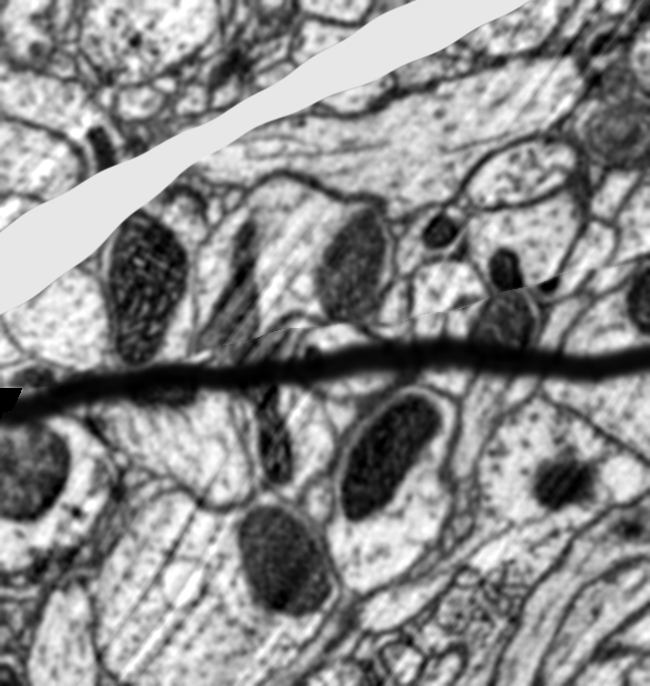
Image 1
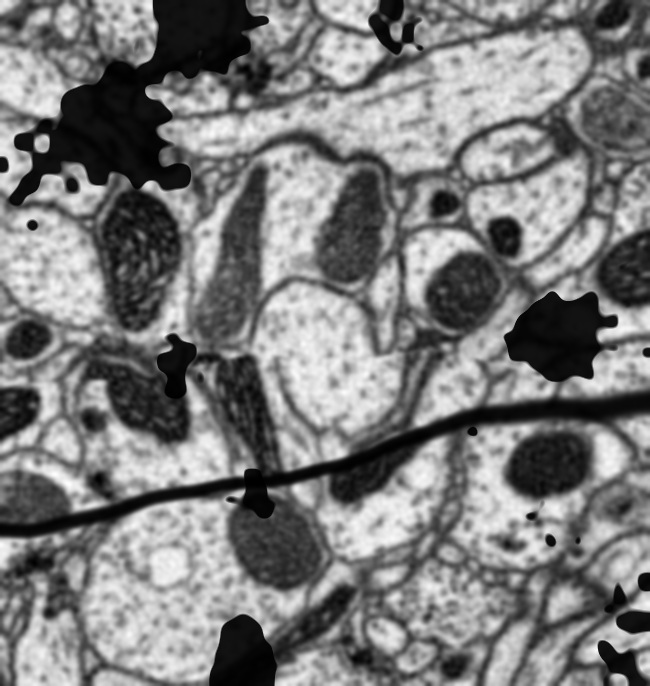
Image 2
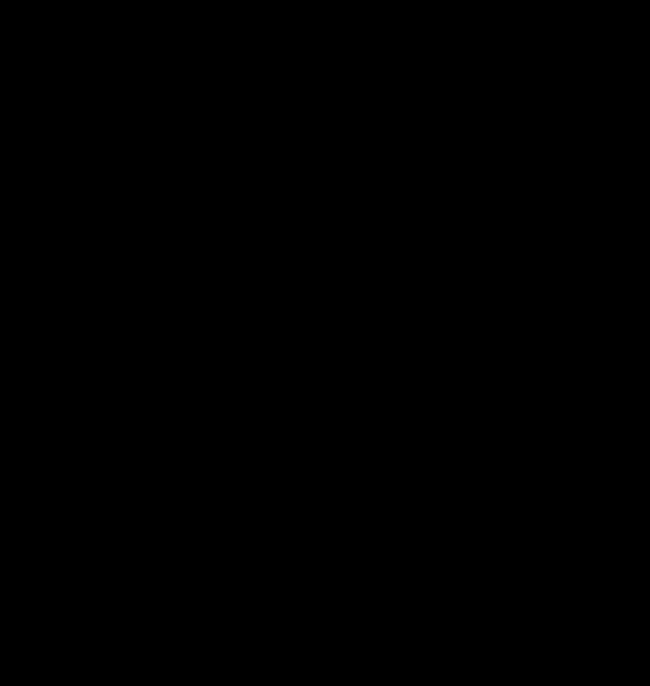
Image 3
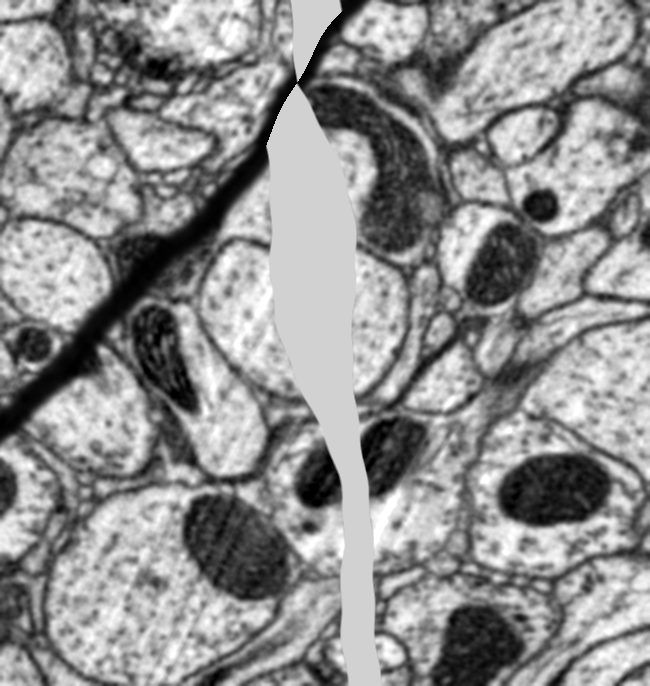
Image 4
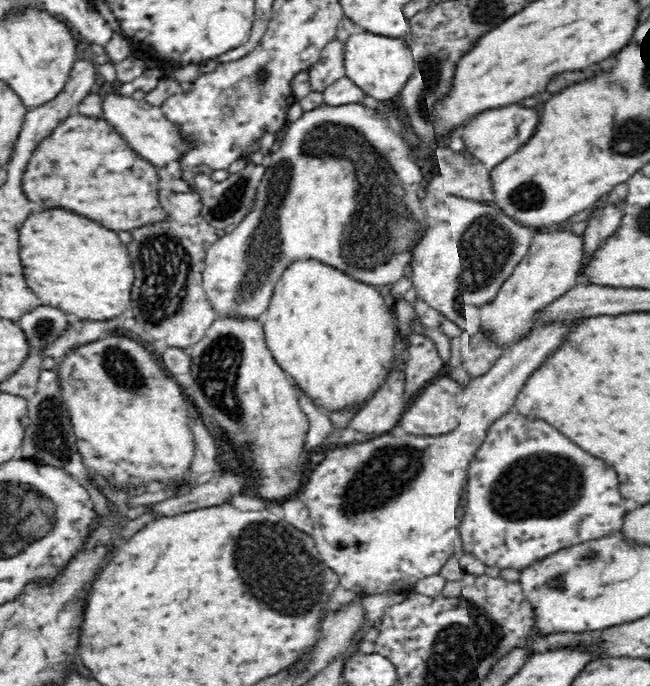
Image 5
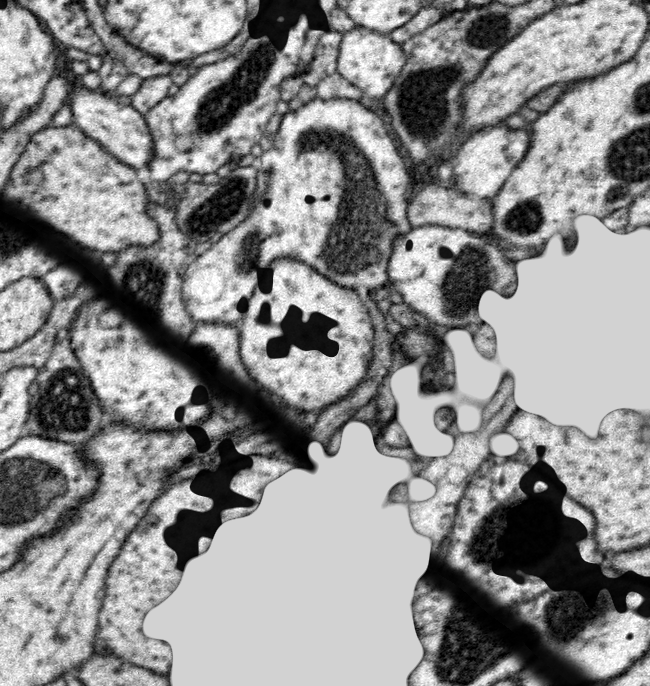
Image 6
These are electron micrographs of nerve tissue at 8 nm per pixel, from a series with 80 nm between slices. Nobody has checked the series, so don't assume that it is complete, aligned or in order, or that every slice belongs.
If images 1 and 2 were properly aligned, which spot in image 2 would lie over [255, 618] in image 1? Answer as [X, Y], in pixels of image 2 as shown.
[239, 594]

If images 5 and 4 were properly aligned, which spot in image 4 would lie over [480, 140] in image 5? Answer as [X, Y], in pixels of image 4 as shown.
[501, 142]

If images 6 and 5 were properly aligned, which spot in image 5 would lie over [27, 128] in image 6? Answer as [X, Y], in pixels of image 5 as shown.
[52, 114]

